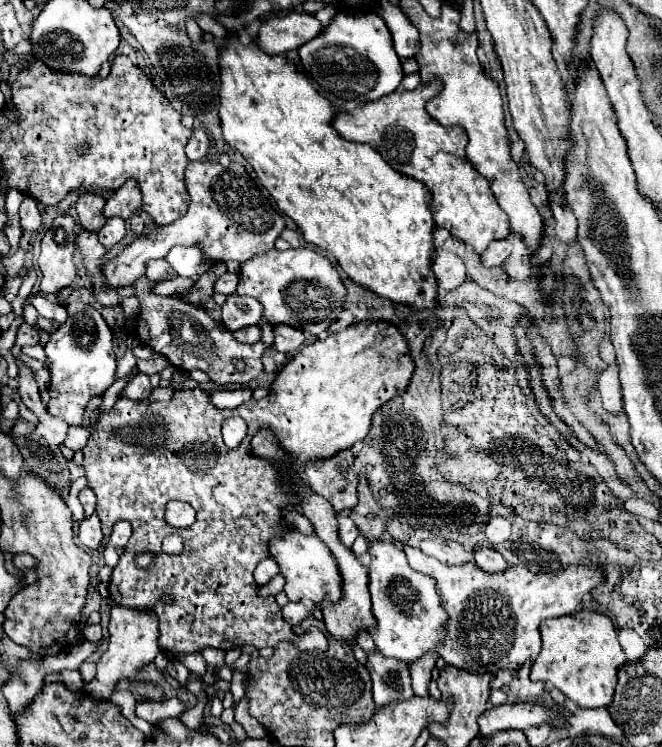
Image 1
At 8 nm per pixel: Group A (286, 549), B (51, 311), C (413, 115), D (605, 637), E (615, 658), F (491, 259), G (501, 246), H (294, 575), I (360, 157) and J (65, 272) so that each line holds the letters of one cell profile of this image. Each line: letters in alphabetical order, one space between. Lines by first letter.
A H
B
C
D E
F G
I
J

